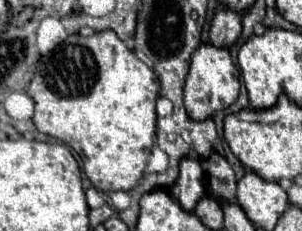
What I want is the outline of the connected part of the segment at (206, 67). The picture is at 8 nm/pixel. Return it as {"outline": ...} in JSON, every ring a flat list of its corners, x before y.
{"outline":[[200,43,198,49,192,53,190,71,186,75,184,85,184,107,192,119,206,119,214,111,220,111,232,105,238,99,240,91,240,73,224,47,214,47,212,43]]}

